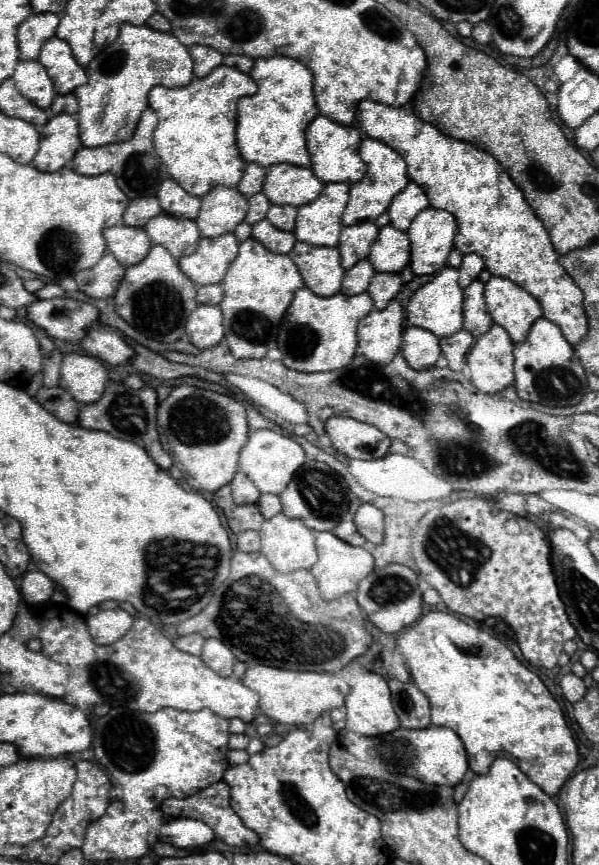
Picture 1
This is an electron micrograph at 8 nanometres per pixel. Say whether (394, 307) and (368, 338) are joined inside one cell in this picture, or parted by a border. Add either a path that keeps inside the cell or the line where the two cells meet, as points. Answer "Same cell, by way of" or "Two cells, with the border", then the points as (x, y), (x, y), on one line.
Same cell, by way of (388, 330), (369, 335)

